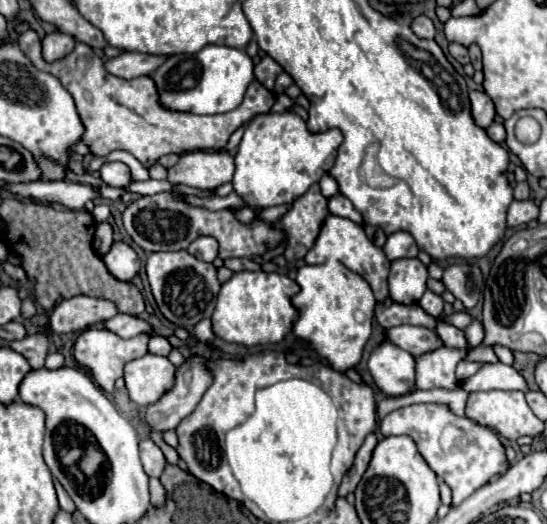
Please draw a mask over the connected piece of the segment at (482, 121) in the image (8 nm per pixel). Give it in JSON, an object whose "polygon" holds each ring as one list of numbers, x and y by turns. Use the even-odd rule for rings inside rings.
{"polygon":[[470,91,470,111,478,127,486,129,494,121,494,103,484,91]]}

